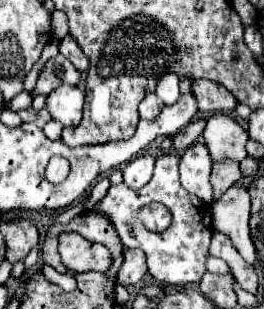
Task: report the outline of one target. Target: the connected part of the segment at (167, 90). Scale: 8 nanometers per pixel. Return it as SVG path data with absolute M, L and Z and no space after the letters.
M166 73L166 77L160 77L158 79L158 85L156 85L156 95L168 105L168 103L174 103L180 95L178 91L178 77L176 73Z

